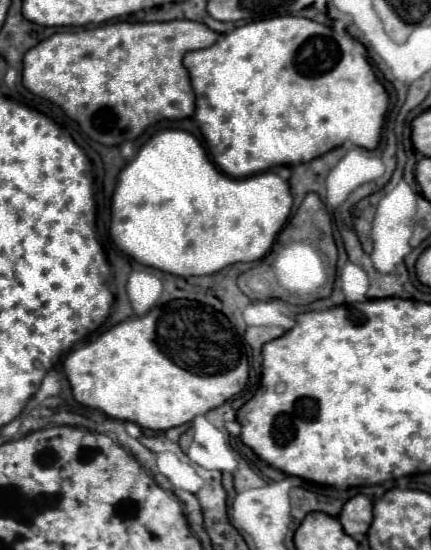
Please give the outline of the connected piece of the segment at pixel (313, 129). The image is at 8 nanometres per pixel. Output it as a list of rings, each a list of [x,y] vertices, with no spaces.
[[[276,16],[276,18],[268,18],[268,20],[258,20],[258,22],[247,22],[244,26],[238,26],[226,34],[219,34],[215,44],[210,48],[202,48],[202,50],[190,50],[184,56],[184,66],[190,72],[190,80],[192,80],[192,88],[196,92],[196,112],[194,118],[198,120],[198,126],[202,130],[202,136],[206,140],[206,148],[214,160],[214,164],[228,176],[232,178],[246,178],[252,176],[256,172],[264,172],[272,166],[280,166],[280,164],[300,164],[300,162],[310,162],[322,154],[326,154],[328,150],[344,144],[346,140],[350,140],[356,146],[362,148],[376,148],[378,146],[378,138],[380,138],[380,130],[382,130],[382,122],[384,122],[384,112],[388,108],[388,94],[384,90],[384,86],[376,80],[368,60],[366,60],[366,48],[354,40],[352,36],[344,36],[336,42],[332,28],[318,24],[314,20],[308,18],[300,18],[300,16]]]

